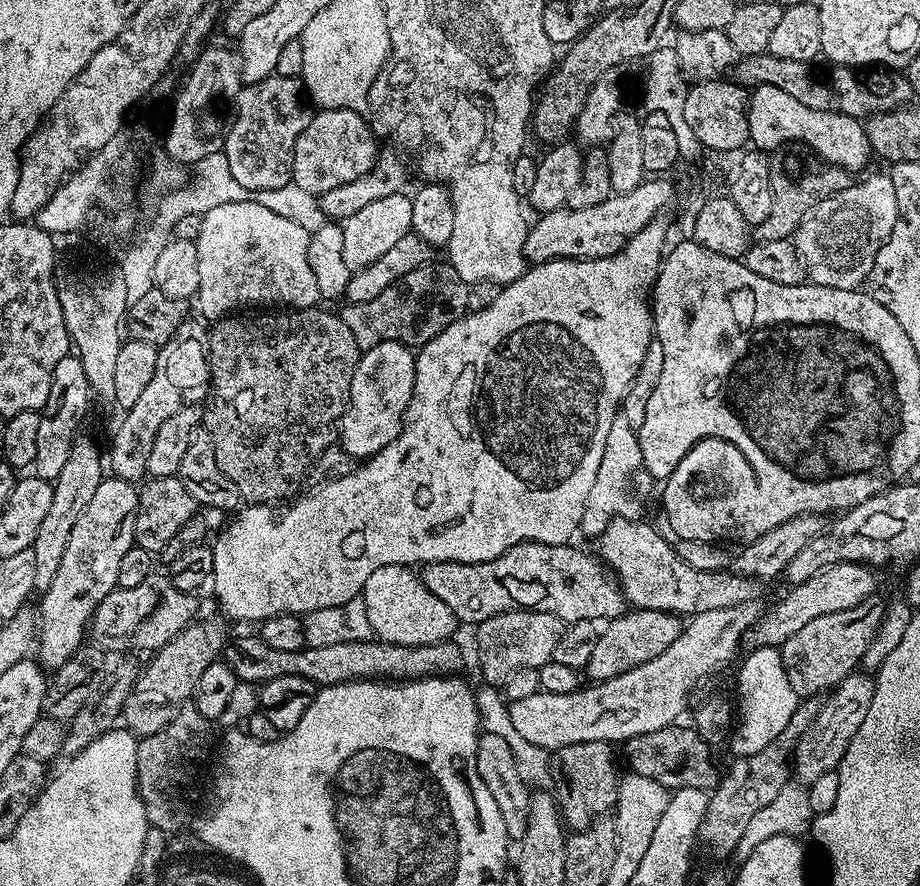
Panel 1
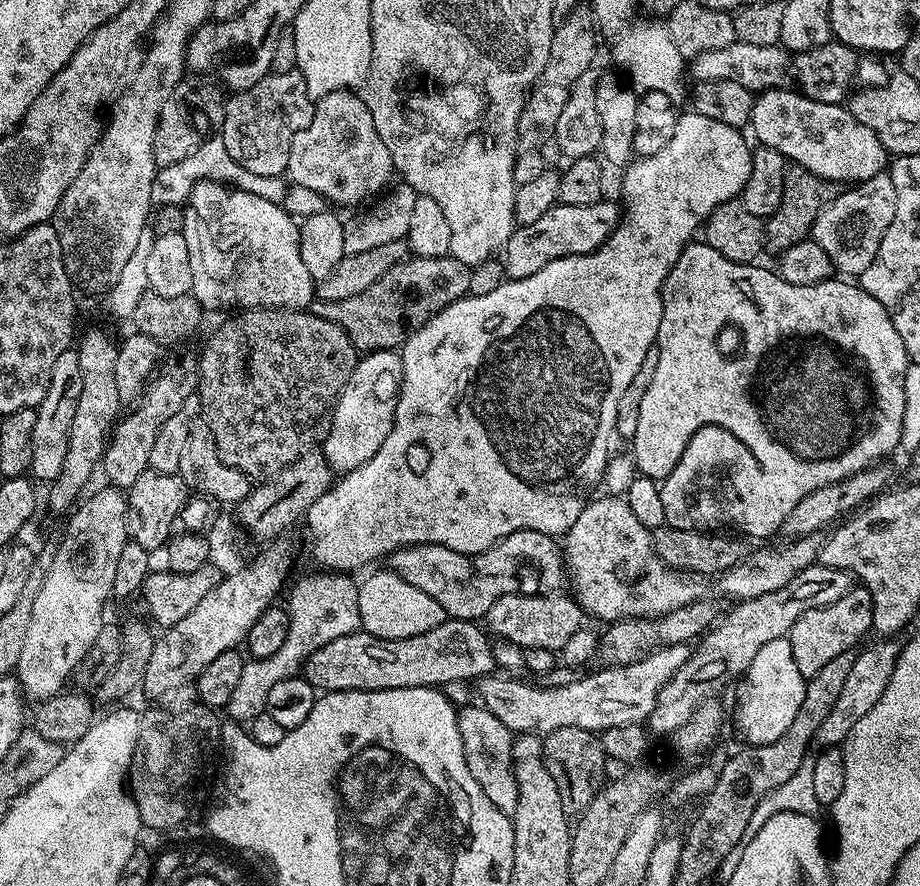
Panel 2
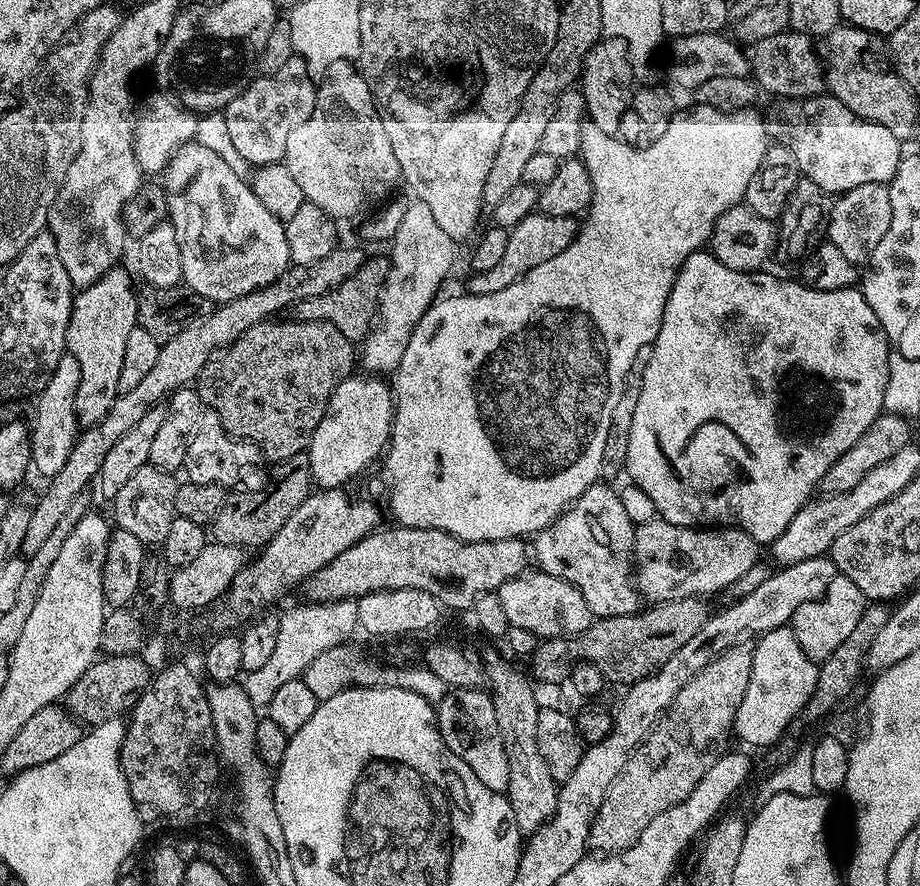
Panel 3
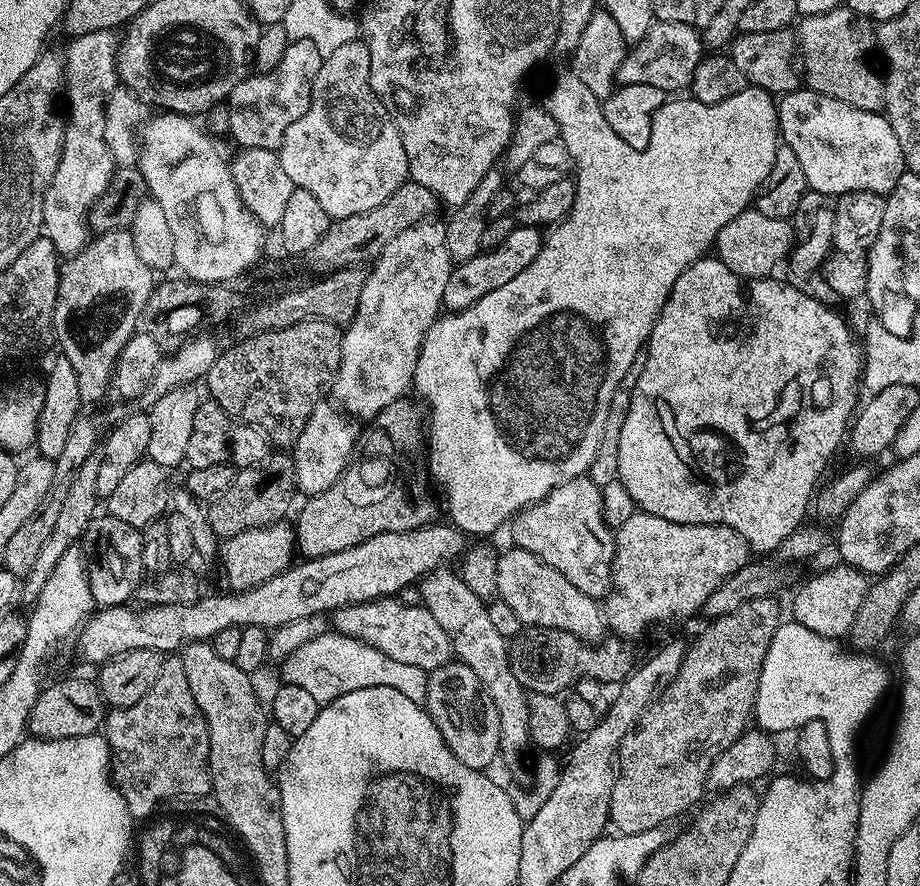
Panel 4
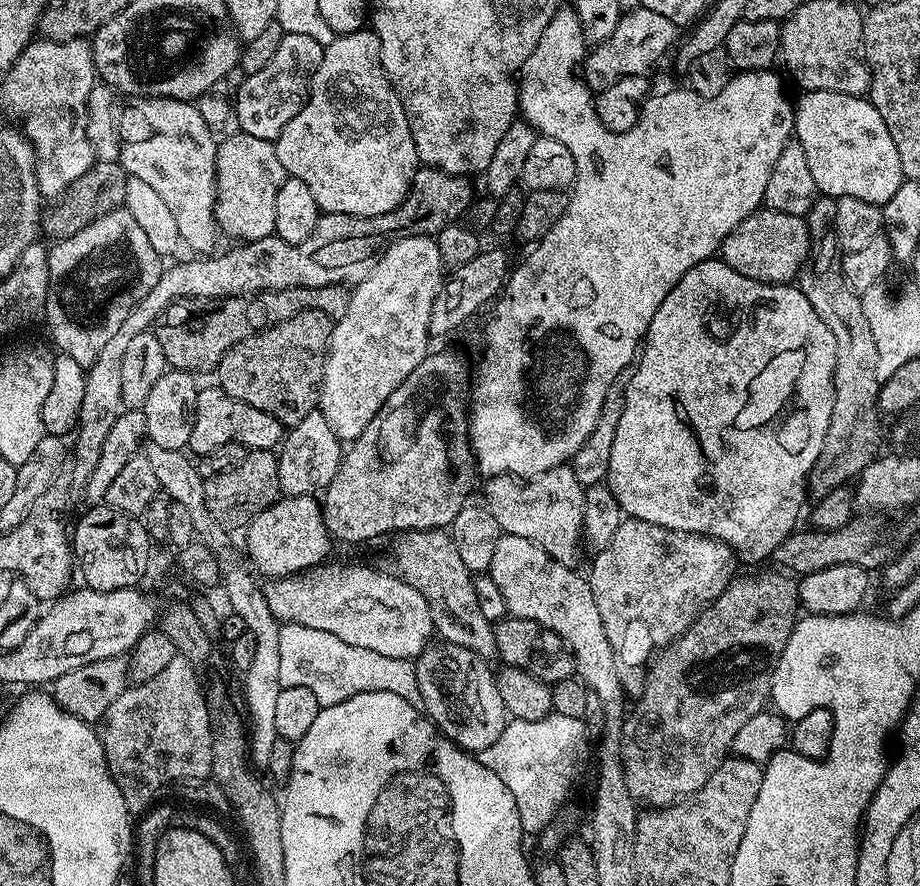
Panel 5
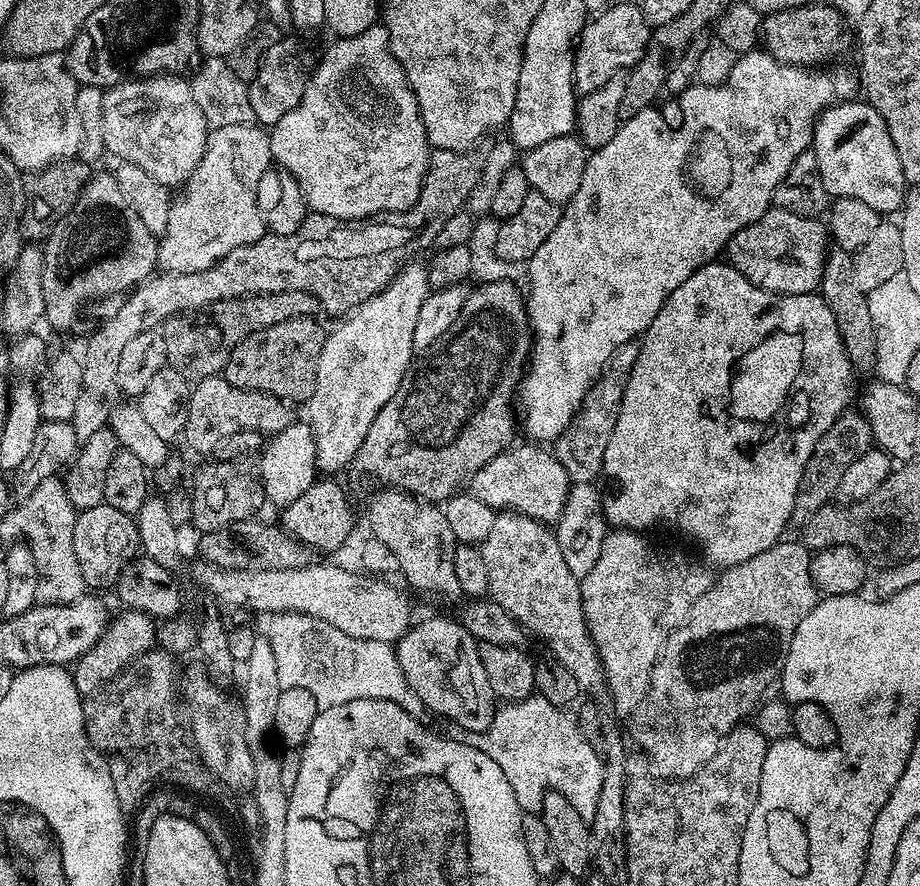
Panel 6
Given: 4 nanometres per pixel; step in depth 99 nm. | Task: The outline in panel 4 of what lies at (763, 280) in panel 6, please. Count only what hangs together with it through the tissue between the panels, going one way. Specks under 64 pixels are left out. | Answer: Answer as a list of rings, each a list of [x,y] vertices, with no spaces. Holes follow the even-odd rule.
[[[749,210],[730,218],[716,236],[715,255],[734,274],[750,280],[759,280],[773,275],[776,267],[787,261],[794,237],[791,223],[778,218],[766,218],[761,212]]]

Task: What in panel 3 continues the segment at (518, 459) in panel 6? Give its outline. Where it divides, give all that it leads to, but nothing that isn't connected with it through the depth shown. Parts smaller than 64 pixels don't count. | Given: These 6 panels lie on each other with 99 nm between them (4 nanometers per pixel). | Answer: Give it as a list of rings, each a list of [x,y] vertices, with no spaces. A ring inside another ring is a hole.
[[[604,482],[591,484],[569,508],[541,532],[535,533],[530,548],[539,571],[550,574],[554,578],[562,578],[570,582],[586,598],[586,606],[590,606],[593,617],[628,616],[631,612],[639,612],[642,608],[640,589],[636,587],[634,575],[634,534],[636,525],[626,514],[619,491]]]

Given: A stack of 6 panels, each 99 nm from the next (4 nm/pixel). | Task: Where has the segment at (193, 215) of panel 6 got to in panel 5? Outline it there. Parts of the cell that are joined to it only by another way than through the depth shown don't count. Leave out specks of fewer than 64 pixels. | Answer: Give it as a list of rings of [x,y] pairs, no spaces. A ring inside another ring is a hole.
[[[238,131],[232,137],[219,141],[216,146],[216,223],[219,231],[233,236],[233,241],[261,240],[276,230],[276,199],[285,187],[286,173],[278,162],[273,141],[254,138],[254,134]]]

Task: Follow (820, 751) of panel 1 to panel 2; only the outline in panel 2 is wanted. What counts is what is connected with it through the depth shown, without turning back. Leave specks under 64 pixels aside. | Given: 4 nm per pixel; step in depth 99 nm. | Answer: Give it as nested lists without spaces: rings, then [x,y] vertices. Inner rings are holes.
[[[880,638],[875,642],[877,644],[872,644],[869,648],[861,647],[859,649],[854,666],[850,666],[850,675],[847,676],[846,682],[838,694],[838,702],[834,702],[834,710],[830,710],[830,714],[826,714],[826,722],[822,722],[822,726],[818,726],[815,739],[817,745],[843,745],[850,730],[854,730],[855,724],[873,708],[874,702],[878,702],[878,698],[882,698],[882,690],[886,690],[886,686],[890,682],[890,674],[894,674],[894,666],[900,657],[902,644],[896,638]]]

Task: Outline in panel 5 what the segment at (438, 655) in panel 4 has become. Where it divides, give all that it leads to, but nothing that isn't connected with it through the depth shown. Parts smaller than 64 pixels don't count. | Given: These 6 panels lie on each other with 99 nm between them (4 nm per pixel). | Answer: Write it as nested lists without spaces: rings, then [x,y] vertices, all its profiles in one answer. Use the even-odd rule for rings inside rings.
[[[342,564],[338,568],[327,568],[309,570],[294,576],[282,576],[265,583],[263,585],[264,597],[270,606],[270,614],[274,614],[274,618],[279,620],[281,624],[297,624],[298,626],[310,626],[310,630],[326,630],[326,634],[334,634],[334,638],[342,638],[342,642],[350,642],[350,646],[362,646],[362,650],[375,650],[377,654],[386,654],[386,658],[415,661],[416,657],[428,647],[434,636],[430,606],[426,606],[426,598],[422,598],[422,594],[418,594],[418,590],[414,590],[414,586],[401,580],[399,575],[392,573],[391,576],[388,572],[379,572],[376,568],[366,568],[362,564]]]

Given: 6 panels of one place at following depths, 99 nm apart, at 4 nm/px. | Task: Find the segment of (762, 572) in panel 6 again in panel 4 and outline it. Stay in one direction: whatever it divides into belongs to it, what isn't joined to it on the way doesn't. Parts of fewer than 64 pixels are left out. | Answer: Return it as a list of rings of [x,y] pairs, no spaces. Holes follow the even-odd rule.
[[[773,597],[746,602],[734,614],[719,616],[693,644],[687,645],[678,674],[652,701],[644,717],[622,742],[616,781],[612,787],[609,821],[620,834],[636,834],[659,828],[678,817],[698,800],[705,799],[712,763],[749,727],[756,707],[758,682],[772,635],[782,622]]]

